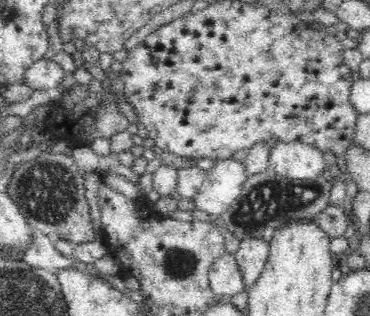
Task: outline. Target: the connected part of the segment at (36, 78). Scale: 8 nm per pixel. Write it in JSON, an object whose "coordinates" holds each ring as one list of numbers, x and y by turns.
{"coordinates":[[37,60,25,72,23,78,26,86,35,90,50,90,58,88,66,76,66,72,54,60]]}

